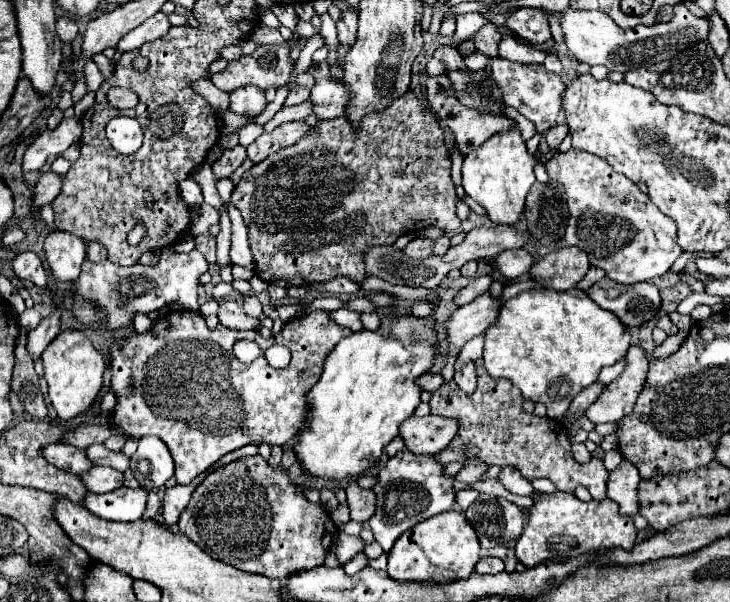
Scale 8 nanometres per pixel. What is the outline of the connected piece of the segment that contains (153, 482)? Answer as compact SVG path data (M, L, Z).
M157 436L141 438L137 452L131 456L131 472L141 488L163 488L163 484L175 474L171 452L163 440Z

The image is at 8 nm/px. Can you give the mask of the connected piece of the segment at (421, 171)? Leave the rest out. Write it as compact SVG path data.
M407 90L403 96L393 100L393 104L387 106L385 110L365 114L357 128L347 118L335 118L335 120L319 122L309 136L305 136L303 140L299 140L297 144L293 144L289 148L283 148L283 150L271 154L267 160L255 164L247 174L243 174L241 182L237 184L235 192L231 194L231 202L241 210L243 220L249 228L249 244L251 244L251 252L255 258L255 274L261 280L265 280L267 284L275 284L275 286L283 286L283 288L285 286L303 286L303 284L329 282L337 276L347 276L353 282L359 282L359 280L366 278L362 256L367 246L393 244L401 234L407 234L413 230L423 230L427 226L441 226L445 232L457 230L461 226L461 220L457 218L457 212L455 212L457 194L455 194L455 186L453 186L449 172L451 172L451 160L449 160L449 152L445 150L441 124L423 106L423 102L415 96L415 92Z

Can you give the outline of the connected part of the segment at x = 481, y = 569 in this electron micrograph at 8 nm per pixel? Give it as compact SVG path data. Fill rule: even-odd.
M483 556L477 566L475 566L475 572L479 574L499 574L503 572L503 560L501 558L495 558L495 556Z

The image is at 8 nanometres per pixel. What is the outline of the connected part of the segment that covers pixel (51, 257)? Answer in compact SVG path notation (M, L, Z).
M51 232L45 240L45 254L49 268L57 280L73 282L81 272L81 264L87 258L85 242L69 232Z

